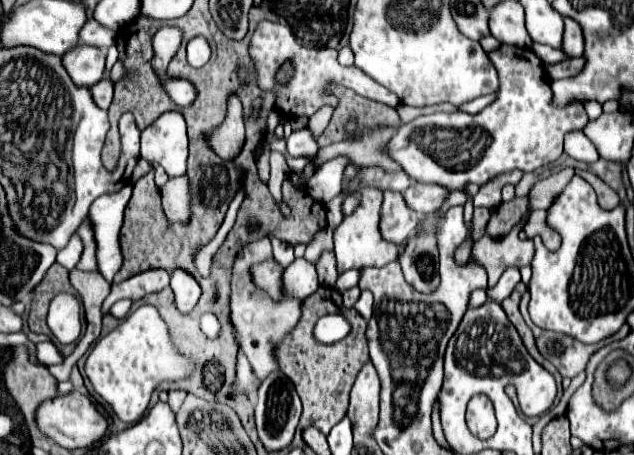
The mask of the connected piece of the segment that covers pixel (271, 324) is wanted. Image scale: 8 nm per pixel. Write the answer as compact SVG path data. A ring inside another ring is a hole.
M245 245L245 251L241 251L241 255L237 255L233 263L233 275L231 275L231 315L243 339L241 341L243 351L249 357L255 373L259 375L259 382L264 380L269 373L279 371L277 361L275 361L275 351L279 343L287 337L285 333L291 331L299 323L302 304L302 301L292 298L273 303L267 297L267 293L263 293L261 289L255 289L249 267L269 257L271 257L271 249L249 249L249 245Z

